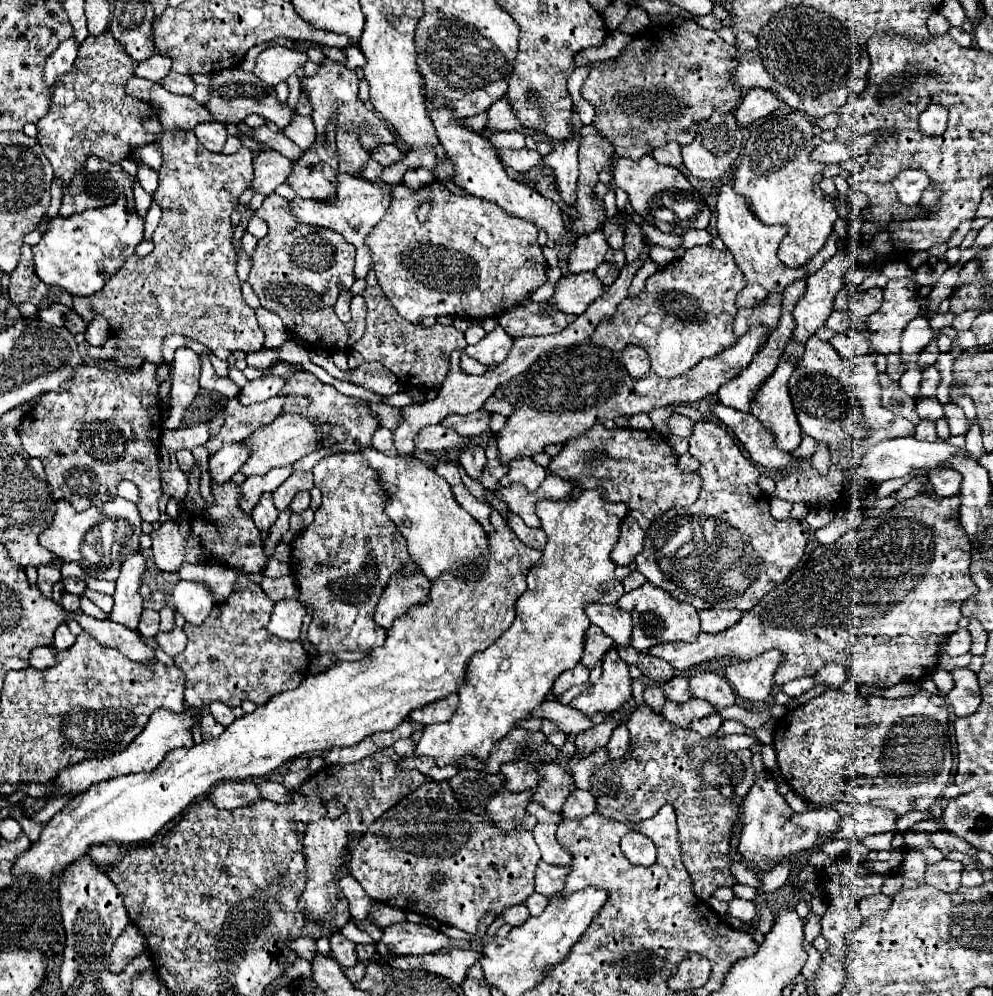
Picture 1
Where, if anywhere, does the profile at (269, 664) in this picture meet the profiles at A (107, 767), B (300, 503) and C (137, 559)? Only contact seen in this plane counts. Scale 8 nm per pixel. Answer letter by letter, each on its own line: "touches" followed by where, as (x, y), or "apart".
A: touches (195, 708)
B: apart
C: apart

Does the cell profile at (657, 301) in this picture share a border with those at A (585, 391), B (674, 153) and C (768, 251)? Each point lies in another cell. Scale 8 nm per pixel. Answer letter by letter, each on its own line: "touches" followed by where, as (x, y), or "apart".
A: touches (695, 365)
B: apart
C: touches (741, 274)

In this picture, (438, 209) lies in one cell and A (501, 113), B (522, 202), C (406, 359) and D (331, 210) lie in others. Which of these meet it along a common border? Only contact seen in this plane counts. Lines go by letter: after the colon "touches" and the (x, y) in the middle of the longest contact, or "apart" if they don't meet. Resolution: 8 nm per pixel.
A: apart
B: touches (504, 209)
C: touches (395, 307)
D: touches (373, 227)

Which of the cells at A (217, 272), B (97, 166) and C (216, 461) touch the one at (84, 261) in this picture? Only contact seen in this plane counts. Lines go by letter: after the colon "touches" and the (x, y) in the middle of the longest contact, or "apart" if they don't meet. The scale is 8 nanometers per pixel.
A: touches (107, 281)
B: touches (100, 207)
C: apart

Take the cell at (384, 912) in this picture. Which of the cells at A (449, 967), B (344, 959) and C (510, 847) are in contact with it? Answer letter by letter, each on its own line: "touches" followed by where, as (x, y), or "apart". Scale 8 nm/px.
A: apart
B: apart
C: touches (390, 906)

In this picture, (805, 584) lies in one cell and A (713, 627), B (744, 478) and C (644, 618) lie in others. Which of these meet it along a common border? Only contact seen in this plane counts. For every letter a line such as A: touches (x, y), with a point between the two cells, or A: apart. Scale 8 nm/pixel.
A: touches (724, 630)
B: touches (772, 590)
C: touches (674, 641)

